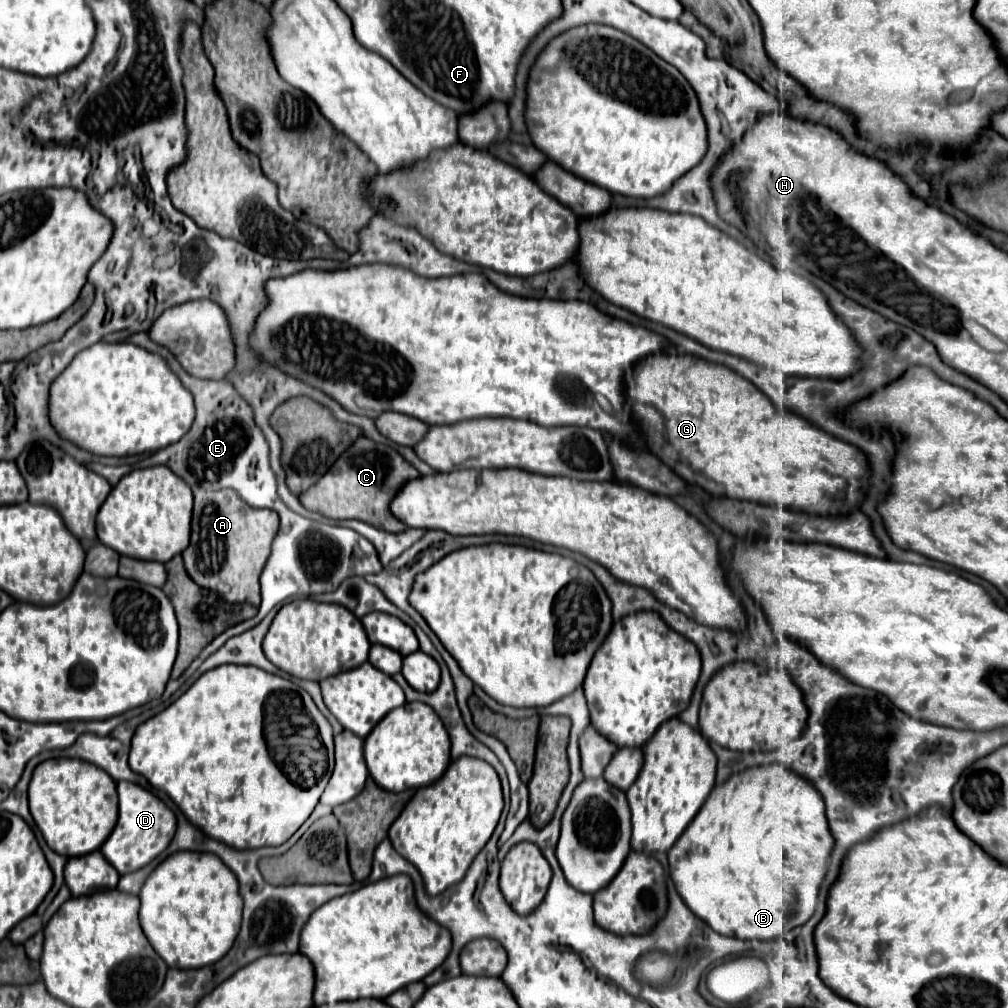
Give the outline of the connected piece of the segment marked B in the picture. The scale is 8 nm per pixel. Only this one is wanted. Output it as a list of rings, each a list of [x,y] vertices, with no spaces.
[[[778,764],[756,766],[756,768],[748,768],[740,774],[730,776],[730,780],[726,780],[724,784],[714,788],[714,794],[710,794],[710,798],[706,800],[706,806],[698,812],[698,818],[694,818],[694,822],[690,822],[690,830],[686,830],[686,834],[682,834],[682,838],[678,838],[678,846],[674,846],[674,850],[670,850],[670,854],[668,854],[670,878],[678,890],[680,898],[700,920],[710,924],[714,932],[718,932],[722,936],[730,936],[730,938],[770,942],[770,940],[780,938],[784,932],[806,924],[816,914],[820,884],[826,878],[830,854],[834,848],[834,836],[830,834],[828,820],[826,820],[824,812],[826,812],[826,808],[824,808],[824,802],[822,802],[822,796],[818,794],[818,790],[810,782],[800,778],[798,774],[794,774]]]

